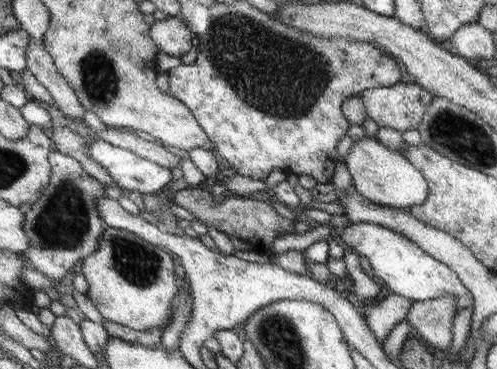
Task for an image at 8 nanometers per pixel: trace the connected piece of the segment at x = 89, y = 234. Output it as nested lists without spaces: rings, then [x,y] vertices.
[[[53,148],[48,154],[48,161],[51,168],[49,185],[41,198],[24,213],[23,231],[29,246],[21,252],[21,256],[25,259],[25,264],[34,266],[39,272],[61,284],[69,270],[77,269],[82,259],[99,248],[99,237],[106,228],[97,213],[95,200],[106,194],[104,184],[87,174],[75,158]]]

